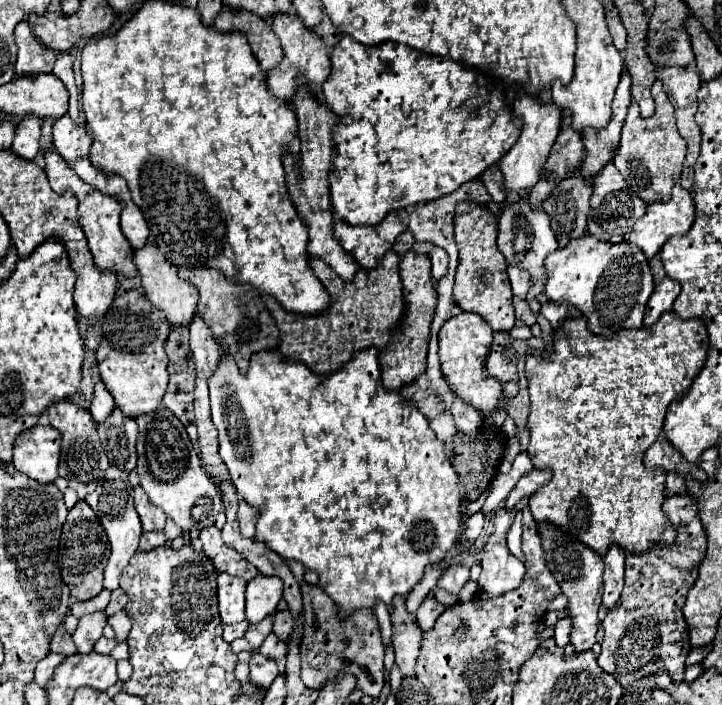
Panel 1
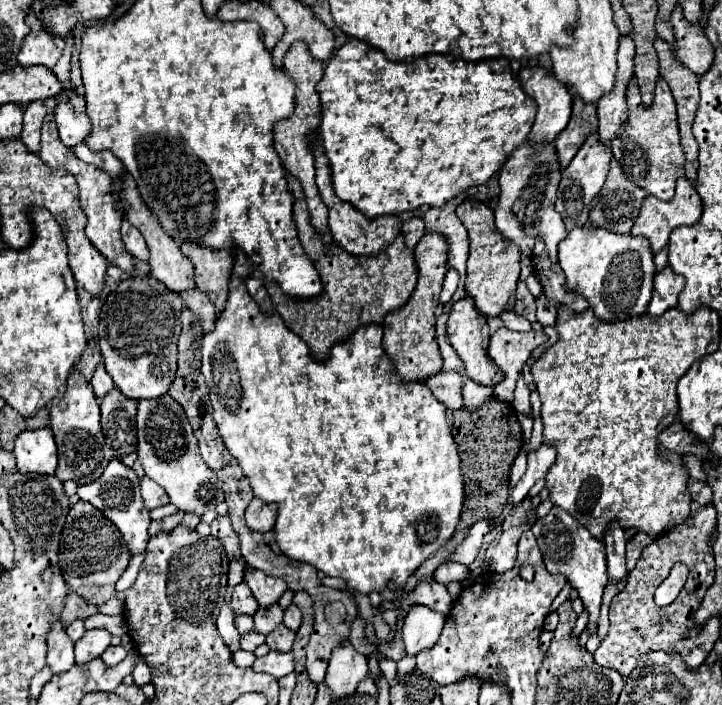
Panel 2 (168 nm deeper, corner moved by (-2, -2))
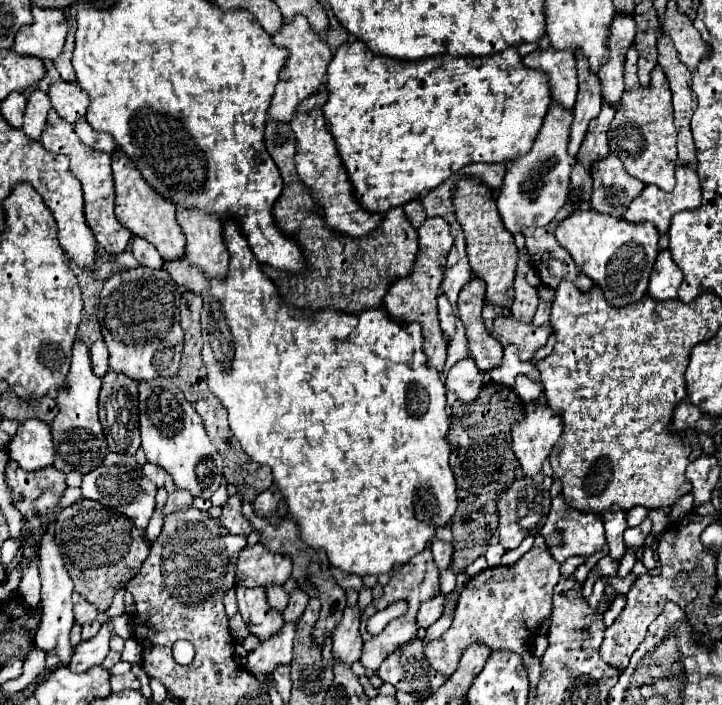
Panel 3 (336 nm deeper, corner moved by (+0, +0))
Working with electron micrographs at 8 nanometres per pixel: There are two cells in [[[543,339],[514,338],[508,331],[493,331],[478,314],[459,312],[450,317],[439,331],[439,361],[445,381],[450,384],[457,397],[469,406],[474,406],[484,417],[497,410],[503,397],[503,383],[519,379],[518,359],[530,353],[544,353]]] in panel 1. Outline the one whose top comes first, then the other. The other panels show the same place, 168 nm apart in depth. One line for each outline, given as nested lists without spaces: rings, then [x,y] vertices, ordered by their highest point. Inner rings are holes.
[[[459,312],[450,317],[439,331],[439,361],[445,381],[457,397],[474,406],[484,417],[497,410],[503,397],[502,382],[486,370],[486,360],[493,341],[493,329],[478,314]]]
[[[493,331],[493,341],[486,360],[486,370],[502,383],[517,382],[519,379],[518,359],[530,353],[544,353],[546,350],[543,339],[514,338],[508,331]]]

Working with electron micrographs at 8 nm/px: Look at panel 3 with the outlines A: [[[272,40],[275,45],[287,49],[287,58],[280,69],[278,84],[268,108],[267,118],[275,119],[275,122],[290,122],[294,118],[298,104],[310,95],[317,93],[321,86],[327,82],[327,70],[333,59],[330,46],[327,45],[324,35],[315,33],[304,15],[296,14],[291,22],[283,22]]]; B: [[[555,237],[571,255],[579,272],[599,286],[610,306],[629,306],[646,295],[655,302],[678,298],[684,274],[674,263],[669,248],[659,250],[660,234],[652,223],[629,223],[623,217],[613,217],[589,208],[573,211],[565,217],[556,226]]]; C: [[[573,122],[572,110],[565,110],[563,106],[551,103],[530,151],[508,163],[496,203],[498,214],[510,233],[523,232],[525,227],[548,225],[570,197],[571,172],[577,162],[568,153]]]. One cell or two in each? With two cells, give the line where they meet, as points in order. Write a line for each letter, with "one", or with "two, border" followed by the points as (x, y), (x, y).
A: one
B: two, border (659, 250), (650, 271), (647, 294)
C: one

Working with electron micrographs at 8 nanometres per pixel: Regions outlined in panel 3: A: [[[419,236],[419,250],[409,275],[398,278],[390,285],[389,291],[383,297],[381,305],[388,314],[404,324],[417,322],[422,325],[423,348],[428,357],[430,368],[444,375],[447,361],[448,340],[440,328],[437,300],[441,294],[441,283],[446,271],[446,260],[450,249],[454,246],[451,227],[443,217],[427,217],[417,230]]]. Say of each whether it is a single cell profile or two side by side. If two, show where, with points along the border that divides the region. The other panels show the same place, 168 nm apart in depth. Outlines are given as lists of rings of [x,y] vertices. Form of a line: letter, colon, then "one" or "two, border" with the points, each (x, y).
A: one

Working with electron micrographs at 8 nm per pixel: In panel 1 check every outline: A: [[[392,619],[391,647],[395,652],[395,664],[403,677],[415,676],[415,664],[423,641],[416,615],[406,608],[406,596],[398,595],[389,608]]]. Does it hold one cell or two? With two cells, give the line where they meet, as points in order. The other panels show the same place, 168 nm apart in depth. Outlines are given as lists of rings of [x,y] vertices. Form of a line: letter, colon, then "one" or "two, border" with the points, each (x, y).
A: one

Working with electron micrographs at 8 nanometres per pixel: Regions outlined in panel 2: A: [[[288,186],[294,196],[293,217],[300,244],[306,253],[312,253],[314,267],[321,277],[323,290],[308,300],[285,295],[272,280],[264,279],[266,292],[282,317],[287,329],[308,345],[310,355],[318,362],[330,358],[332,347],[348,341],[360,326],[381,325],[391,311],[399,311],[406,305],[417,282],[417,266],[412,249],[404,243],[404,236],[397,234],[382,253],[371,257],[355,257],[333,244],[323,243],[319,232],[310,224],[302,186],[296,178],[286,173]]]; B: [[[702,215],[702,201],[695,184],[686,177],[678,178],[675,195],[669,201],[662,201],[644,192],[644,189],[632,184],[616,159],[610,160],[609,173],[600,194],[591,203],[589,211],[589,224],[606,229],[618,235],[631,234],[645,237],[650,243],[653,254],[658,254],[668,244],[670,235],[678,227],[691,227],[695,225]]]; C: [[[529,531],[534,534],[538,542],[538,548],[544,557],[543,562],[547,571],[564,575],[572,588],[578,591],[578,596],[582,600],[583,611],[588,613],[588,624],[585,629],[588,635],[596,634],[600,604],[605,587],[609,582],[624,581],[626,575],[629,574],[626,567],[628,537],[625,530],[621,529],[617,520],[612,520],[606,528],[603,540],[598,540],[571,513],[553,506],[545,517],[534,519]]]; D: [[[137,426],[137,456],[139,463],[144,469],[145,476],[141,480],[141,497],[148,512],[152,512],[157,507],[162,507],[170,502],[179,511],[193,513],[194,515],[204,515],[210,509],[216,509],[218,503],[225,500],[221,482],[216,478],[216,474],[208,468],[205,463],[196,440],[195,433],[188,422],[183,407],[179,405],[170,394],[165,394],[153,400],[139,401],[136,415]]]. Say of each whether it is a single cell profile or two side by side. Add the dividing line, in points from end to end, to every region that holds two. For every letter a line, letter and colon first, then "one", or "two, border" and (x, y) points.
A: one
B: two, border (649, 194), (639, 207), (636, 218), (632, 223), (631, 233)
C: two, border (603, 540), (607, 579), (609, 581)
D: two, border (145, 476), (148, 476), (163, 488), (169, 501)

